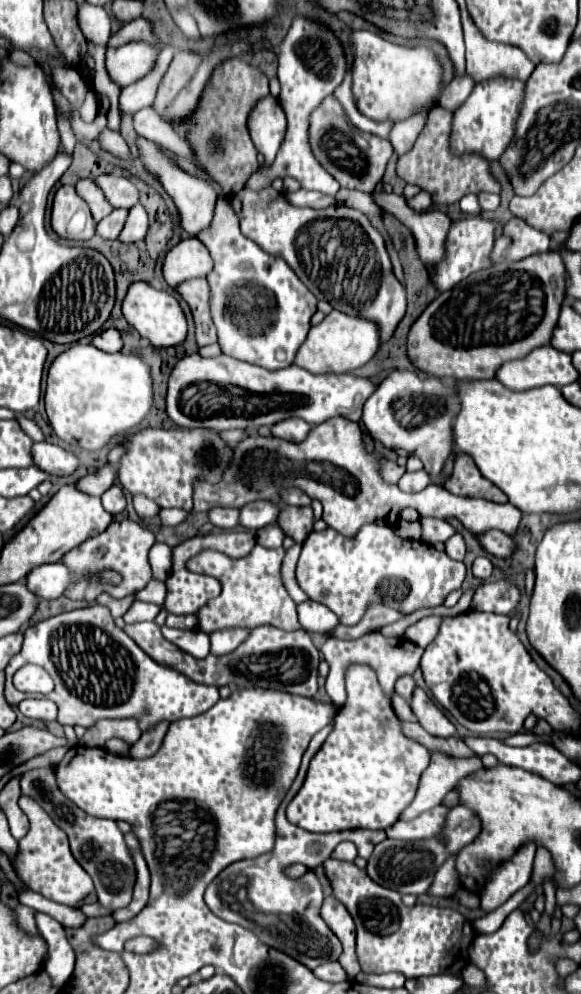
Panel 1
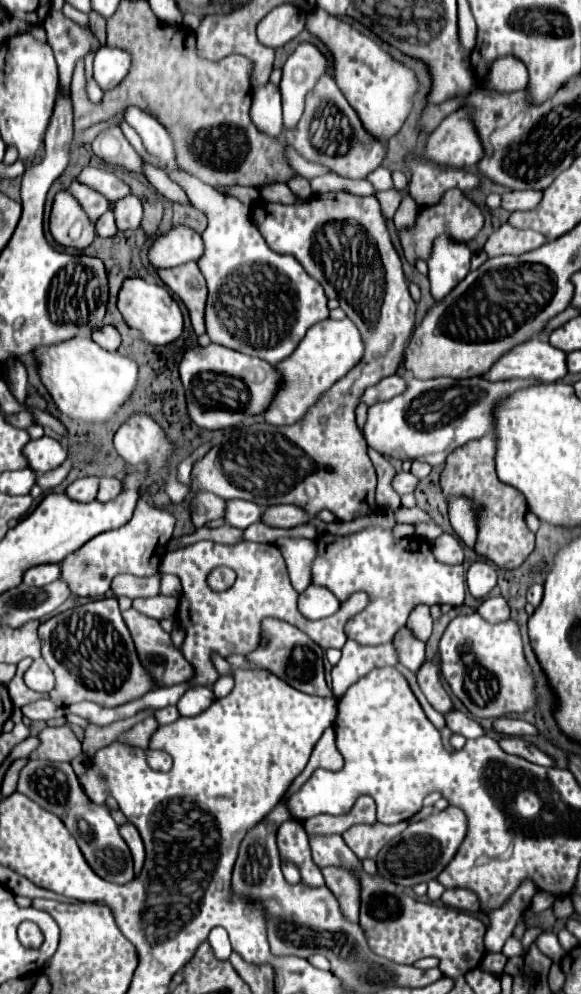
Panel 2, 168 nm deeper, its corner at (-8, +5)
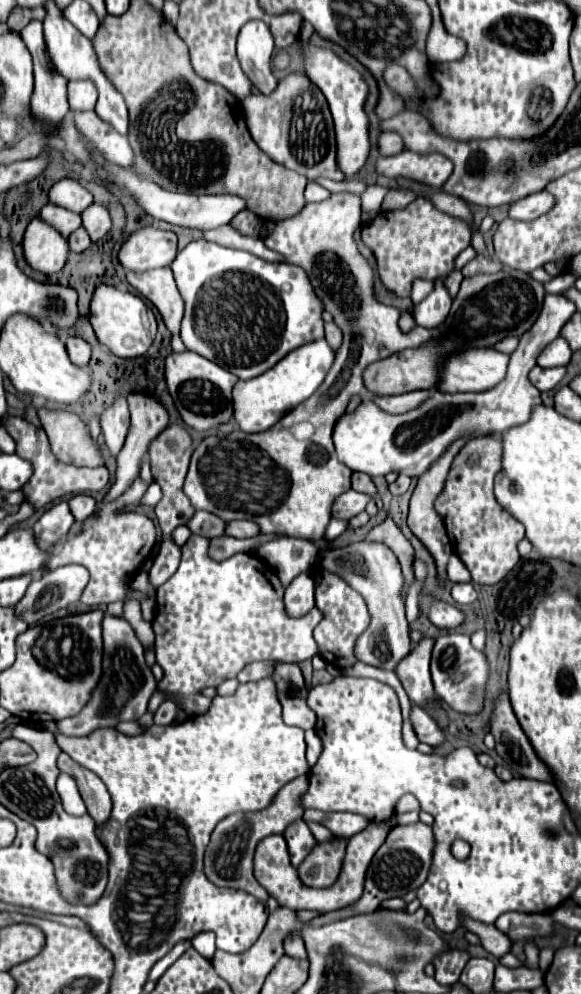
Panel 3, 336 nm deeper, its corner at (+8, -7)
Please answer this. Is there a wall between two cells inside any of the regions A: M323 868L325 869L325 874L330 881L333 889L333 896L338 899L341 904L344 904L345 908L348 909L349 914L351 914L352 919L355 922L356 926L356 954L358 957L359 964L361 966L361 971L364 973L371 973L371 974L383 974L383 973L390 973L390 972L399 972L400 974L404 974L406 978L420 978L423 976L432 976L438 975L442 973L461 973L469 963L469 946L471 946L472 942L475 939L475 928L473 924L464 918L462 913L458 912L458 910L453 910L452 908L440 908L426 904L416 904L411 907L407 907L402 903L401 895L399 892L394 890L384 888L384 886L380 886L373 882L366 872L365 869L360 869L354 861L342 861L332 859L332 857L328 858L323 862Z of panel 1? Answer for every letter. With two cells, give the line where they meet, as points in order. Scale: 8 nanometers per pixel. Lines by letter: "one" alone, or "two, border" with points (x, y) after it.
A: one

